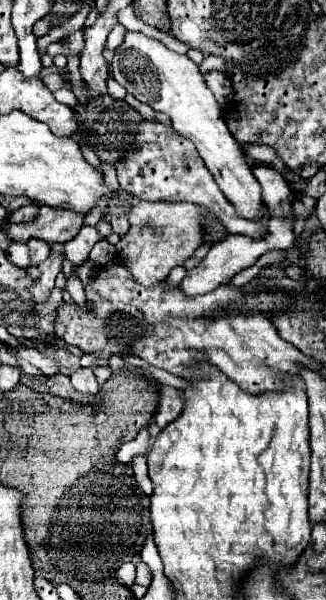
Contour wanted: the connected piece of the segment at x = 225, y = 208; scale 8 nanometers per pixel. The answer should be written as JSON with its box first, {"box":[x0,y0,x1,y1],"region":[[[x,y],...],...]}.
{"box":[117,122,269,240],"region":[[[141,122],[141,132],[137,134],[137,152],[133,152],[129,160],[121,160],[121,164],[117,164],[117,176],[121,188],[141,200],[193,200],[195,204],[213,212],[229,234],[245,234],[255,240],[261,240],[269,234],[263,222],[247,220],[235,212],[233,204],[223,196],[211,172],[197,156],[193,144],[161,122]]]}

